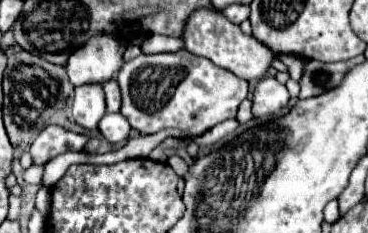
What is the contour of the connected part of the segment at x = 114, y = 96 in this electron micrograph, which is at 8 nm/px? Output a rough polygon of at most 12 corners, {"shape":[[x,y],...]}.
{"shape":[[116,79],[104,81],[108,111],[120,109],[120,87]]}

